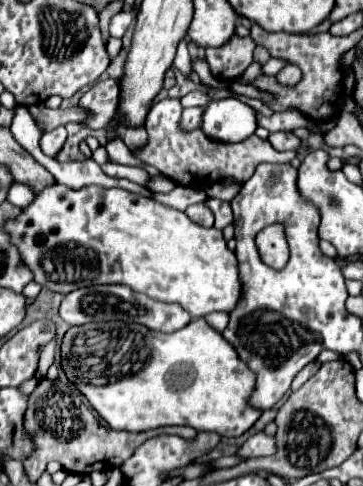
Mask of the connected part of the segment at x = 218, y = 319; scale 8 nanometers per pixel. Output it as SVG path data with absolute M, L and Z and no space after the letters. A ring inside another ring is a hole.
M213 312L213 314L209 314L209 316L205 316L205 322L211 326L211 328L215 328L217 332L221 332L225 326L227 326L227 318L229 314L227 312L223 312L223 314L219 314L219 312Z

